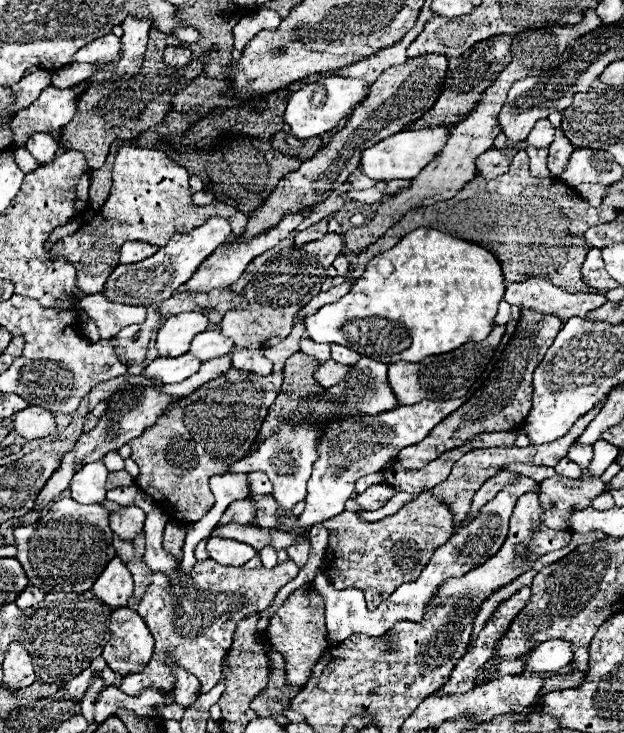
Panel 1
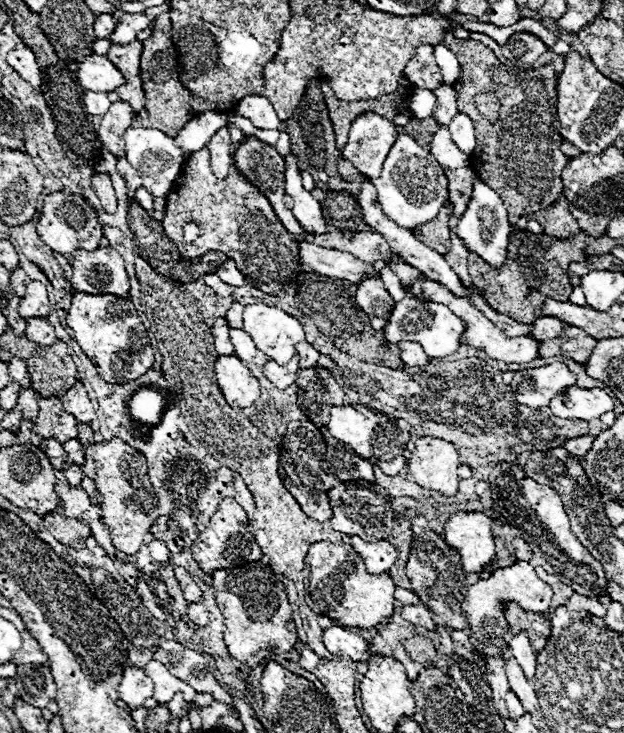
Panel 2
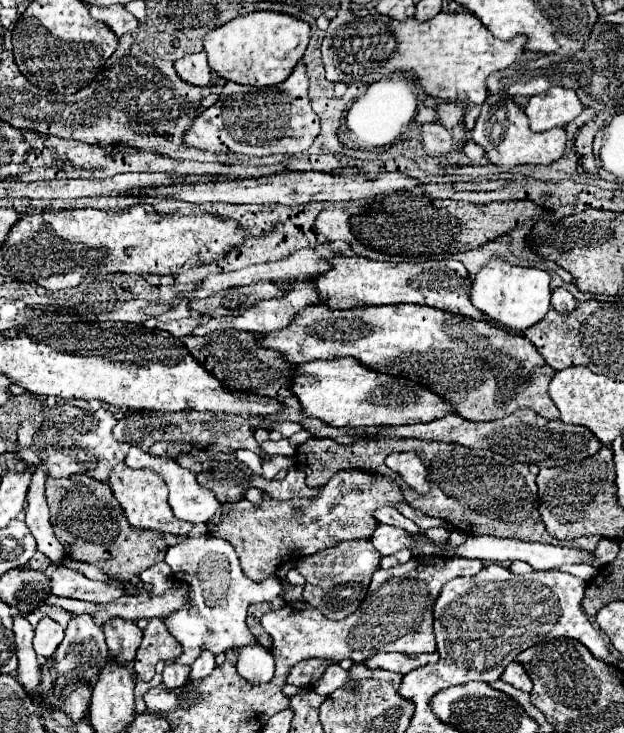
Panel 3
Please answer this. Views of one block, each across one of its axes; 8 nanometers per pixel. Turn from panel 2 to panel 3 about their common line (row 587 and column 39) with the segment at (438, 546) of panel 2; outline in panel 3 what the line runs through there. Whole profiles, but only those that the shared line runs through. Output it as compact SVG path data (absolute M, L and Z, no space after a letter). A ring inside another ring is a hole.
M70 404L44 406L40 412L30 414L18 426L18 454L26 464L44 466L54 478L66 478L72 474L88 474L96 480L106 482L118 462L124 462L130 450L128 442L114 438L112 430L116 426L114 414L110 410L88 412Z

